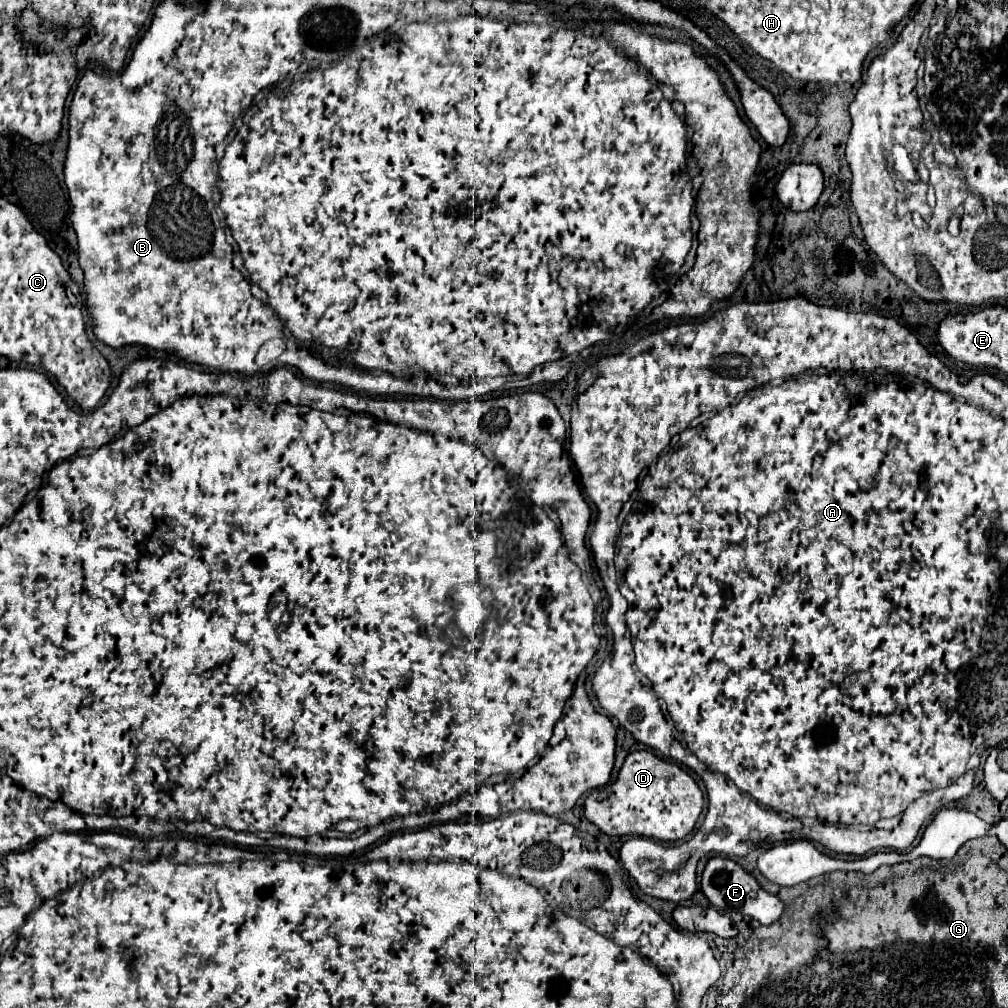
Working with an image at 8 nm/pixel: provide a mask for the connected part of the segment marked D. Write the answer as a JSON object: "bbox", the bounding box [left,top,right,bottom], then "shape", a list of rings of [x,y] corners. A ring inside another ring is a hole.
{"bbox":[584,751,704,843],"shape":[[[634,751],[626,757],[616,781],[610,785],[610,793],[586,801],[584,807],[586,819],[606,835],[640,835],[672,843],[692,833],[702,813],[704,797],[696,781],[680,765],[664,761],[650,751]]]}

